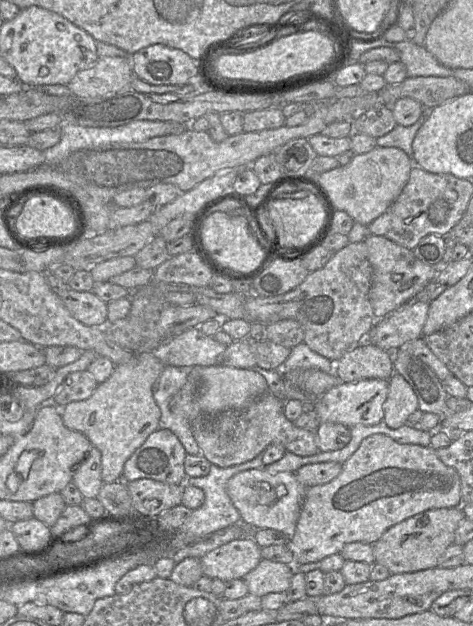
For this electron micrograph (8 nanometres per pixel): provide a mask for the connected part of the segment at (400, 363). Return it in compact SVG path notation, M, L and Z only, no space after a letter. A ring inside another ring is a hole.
M404 347L392 353L395 372L402 375L413 389L418 408L424 413L433 413L440 420L455 414L446 405L449 395L434 371Z

